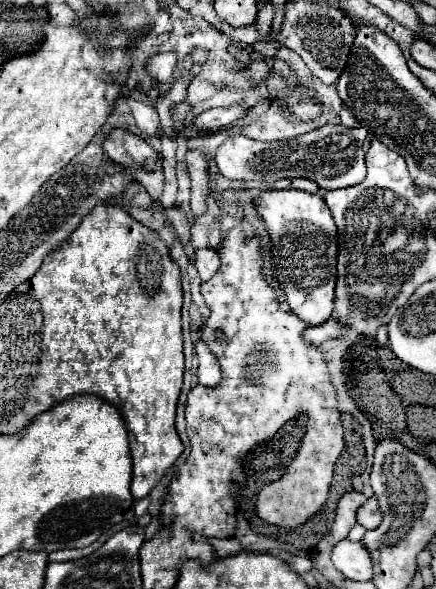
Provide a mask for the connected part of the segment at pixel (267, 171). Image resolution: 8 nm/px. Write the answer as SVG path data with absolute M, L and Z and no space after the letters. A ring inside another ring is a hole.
M331 124L311 130L297 138L277 140L273 144L257 142L243 134L233 134L215 150L215 164L225 178L233 180L259 180L273 184L275 180L281 178L299 176L317 182L319 188L323 190L349 188L365 178L365 154L361 150L365 138L367 138L365 128L345 128Z

